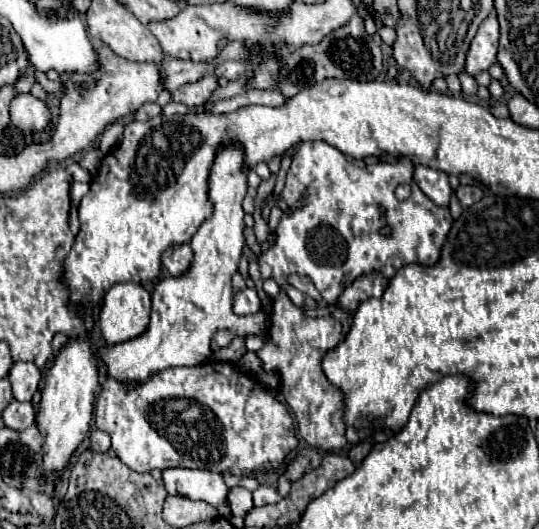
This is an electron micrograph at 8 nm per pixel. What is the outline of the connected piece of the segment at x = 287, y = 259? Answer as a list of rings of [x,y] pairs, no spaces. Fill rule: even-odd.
[[[305,141],[287,171],[287,181],[279,197],[267,195],[269,207],[279,207],[285,215],[277,229],[277,243],[259,257],[263,279],[275,279],[287,289],[289,299],[295,305],[317,307],[315,299],[291,289],[287,277],[291,273],[305,275],[313,281],[327,305],[333,305],[347,285],[373,271],[383,273],[389,283],[393,275],[411,263],[433,267],[441,257],[441,247],[453,225],[453,217],[447,207],[437,207],[413,181],[415,165],[409,159],[399,163],[375,163],[355,167],[345,161],[343,153],[323,141]],[[409,183],[411,197],[397,201],[397,185]],[[307,191],[307,203],[287,215],[301,195]],[[379,203],[385,217],[379,215]],[[389,227],[389,235],[381,235],[381,229]]]

